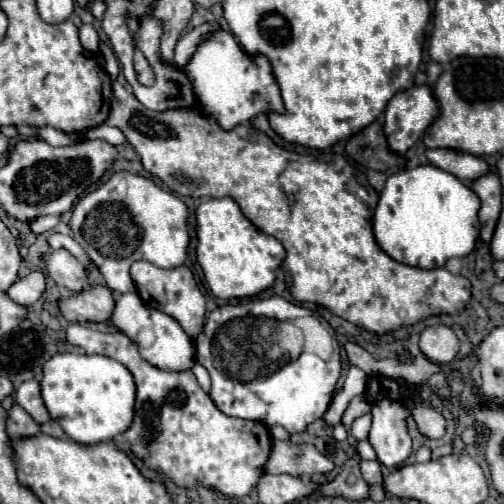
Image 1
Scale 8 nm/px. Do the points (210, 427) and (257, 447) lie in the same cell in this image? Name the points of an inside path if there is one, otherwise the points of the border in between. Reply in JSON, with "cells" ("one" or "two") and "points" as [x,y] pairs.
{"cells":"one","points":[[233,436]]}

